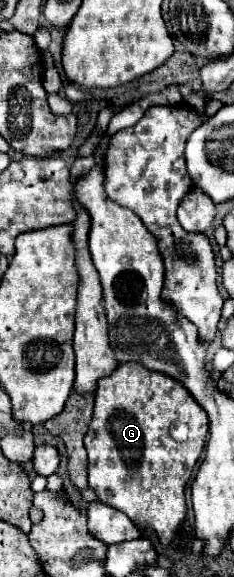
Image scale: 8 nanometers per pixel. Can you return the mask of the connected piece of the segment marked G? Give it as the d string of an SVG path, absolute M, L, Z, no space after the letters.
M122 363L108 377L98 381L94 415L90 421L92 437L84 437L88 451L88 483L98 501L126 513L136 527L152 527L164 545L176 539L178 527L186 517L184 487L204 449L208 435L206 411L176 379L150 371L140 363Z

